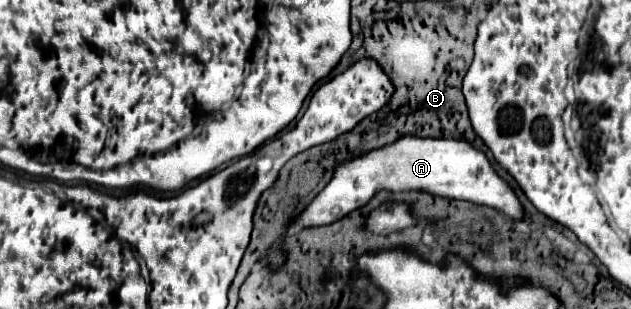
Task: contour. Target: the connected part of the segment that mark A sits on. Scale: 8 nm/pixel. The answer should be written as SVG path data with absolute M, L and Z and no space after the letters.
M403 136L395 144L371 150L359 158L343 162L335 168L331 182L317 194L317 198L305 208L297 218L299 226L321 226L331 224L345 214L365 206L371 198L381 192L429 192L431 196L469 200L475 204L485 204L495 210L505 212L513 220L521 220L523 208L515 192L495 174L485 154L475 150L469 142L463 140L445 140L445 138L417 138Z

